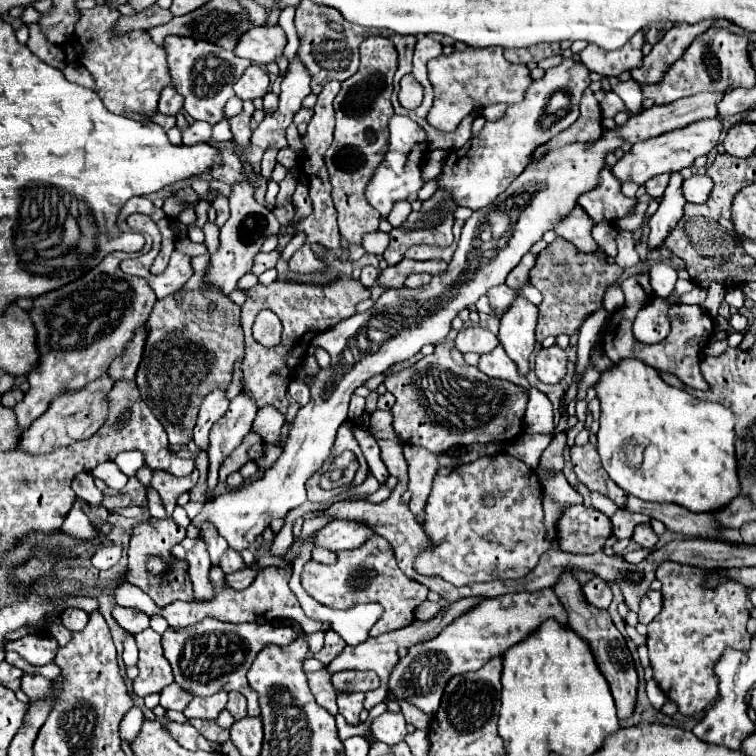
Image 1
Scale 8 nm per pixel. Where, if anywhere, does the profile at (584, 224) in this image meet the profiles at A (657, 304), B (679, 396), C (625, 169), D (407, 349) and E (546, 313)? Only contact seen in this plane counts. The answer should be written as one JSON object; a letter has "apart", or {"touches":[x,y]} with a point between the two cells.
{"A":"apart","B":"apart","C":"apart","D":{"touches":[564,216]},"E":{"touches":[576,246]}}

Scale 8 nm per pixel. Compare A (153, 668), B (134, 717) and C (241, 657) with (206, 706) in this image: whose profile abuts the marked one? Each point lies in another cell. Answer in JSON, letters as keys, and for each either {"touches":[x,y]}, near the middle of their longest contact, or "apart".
{"A":"apart","B":"apart","C":{"touches":[212,694]}}

